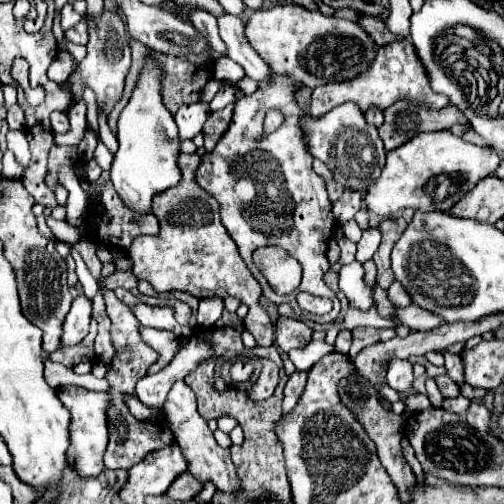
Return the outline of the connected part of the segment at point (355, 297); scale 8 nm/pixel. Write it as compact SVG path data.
M354 261L350 265L344 265L338 273L338 285L340 291L346 295L346 299L350 301L350 305L358 311L368 311L372 307L376 307L376 299L374 299L374 287L366 285L364 281L364 269L362 263Z

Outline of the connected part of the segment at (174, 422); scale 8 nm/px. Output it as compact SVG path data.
M178 379L172 389L170 389L170 395L166 399L166 421L170 425L170 431L174 433L174 439L176 443L180 445L184 457L188 459L188 465L190 465L190 473L194 477L198 477L200 481L214 481L216 489L220 491L236 491L238 489L238 477L236 477L236 471L234 471L234 465L230 461L230 451L228 449L222 449L206 419L198 413L198 407L196 407L196 393L184 383L184 379Z

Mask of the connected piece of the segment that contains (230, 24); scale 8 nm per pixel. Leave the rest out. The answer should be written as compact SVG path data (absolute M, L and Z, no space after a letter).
M236 15L220 17L218 29L220 29L222 41L226 43L226 55L232 61L236 61L250 79L254 79L256 83L272 79L274 71L270 69L270 65L266 65L266 61L262 61L262 57L258 57L258 53L254 53L254 47L248 45L246 33L244 33L244 23L240 17L236 17Z

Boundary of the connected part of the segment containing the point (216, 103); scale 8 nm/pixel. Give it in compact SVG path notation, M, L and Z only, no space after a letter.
M222 87L216 97L210 101L210 111L218 111L224 109L228 103L234 101L234 89L232 87Z

